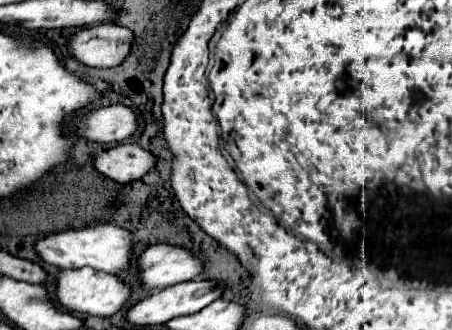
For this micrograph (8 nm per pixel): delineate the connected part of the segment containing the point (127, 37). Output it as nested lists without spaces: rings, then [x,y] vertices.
[[[95,24],[81,28],[67,38],[69,54],[85,64],[97,68],[117,66],[131,48],[131,30],[115,24]]]

